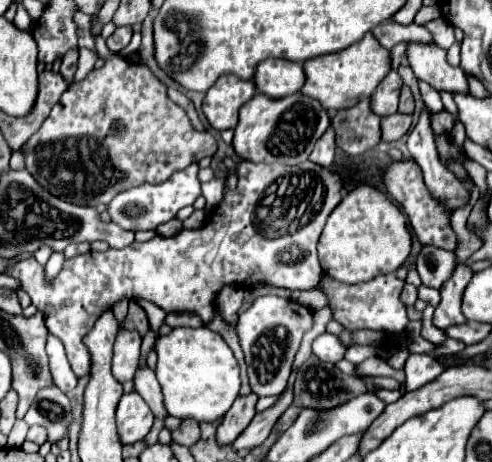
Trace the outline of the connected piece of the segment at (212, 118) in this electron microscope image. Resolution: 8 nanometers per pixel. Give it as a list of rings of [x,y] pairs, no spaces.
[[[225,74],[207,90],[203,98],[203,114],[215,130],[227,130],[237,126],[237,116],[241,104],[251,100],[255,94],[255,84],[251,80],[241,80],[233,74]]]

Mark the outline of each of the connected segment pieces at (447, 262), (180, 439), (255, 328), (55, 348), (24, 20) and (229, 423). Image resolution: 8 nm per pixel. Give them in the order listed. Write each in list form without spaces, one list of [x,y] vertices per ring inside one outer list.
[[[423,246],[423,250],[419,252],[417,258],[417,272],[423,280],[425,286],[429,288],[441,288],[441,284],[445,280],[449,280],[449,276],[453,274],[457,260],[453,252],[445,252],[441,248],[433,248],[433,246]]]
[[[183,418],[179,428],[175,428],[171,432],[171,438],[177,442],[177,444],[183,444],[183,446],[193,446],[197,440],[199,440],[199,424],[197,420],[193,418]]]
[[[261,296],[239,316],[237,336],[245,352],[251,392],[261,396],[279,396],[287,388],[293,358],[299,350],[303,334],[313,324],[313,312],[293,300],[279,296]]]
[[[53,334],[47,336],[47,356],[49,356],[49,370],[51,370],[53,384],[61,392],[67,394],[69,390],[73,390],[77,386],[77,376],[69,368],[65,348],[63,348],[61,340],[57,336],[53,336]]]
[[[19,4],[19,8],[17,8],[17,16],[15,16],[13,24],[15,24],[19,30],[25,30],[25,32],[33,32],[35,20],[33,20],[33,18],[27,14],[27,10],[23,8],[23,4]]]
[[[249,394],[243,398],[237,398],[233,402],[233,408],[221,418],[221,424],[217,426],[217,444],[229,446],[237,440],[237,436],[249,426],[251,418],[255,416],[255,402],[257,396]]]

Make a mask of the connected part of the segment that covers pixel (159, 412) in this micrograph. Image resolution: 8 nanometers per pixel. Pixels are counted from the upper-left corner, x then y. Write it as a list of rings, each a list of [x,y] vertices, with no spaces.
[[[137,366],[137,372],[135,372],[135,376],[133,376],[133,382],[135,382],[135,392],[141,394],[141,398],[149,404],[151,412],[153,412],[157,418],[167,416],[167,412],[165,412],[165,408],[163,408],[161,388],[159,388],[159,382],[157,382],[153,370],[147,368],[147,366]]]

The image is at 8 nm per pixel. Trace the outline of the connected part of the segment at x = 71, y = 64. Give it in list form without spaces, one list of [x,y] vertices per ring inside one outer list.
[[[73,48],[73,50],[67,50],[65,56],[63,56],[63,62],[61,62],[61,74],[67,82],[73,80],[73,74],[77,70],[77,58],[79,58],[79,50]]]

